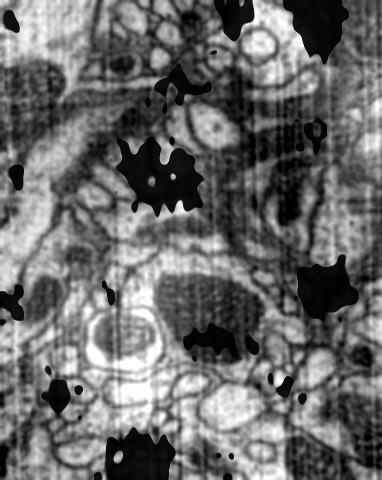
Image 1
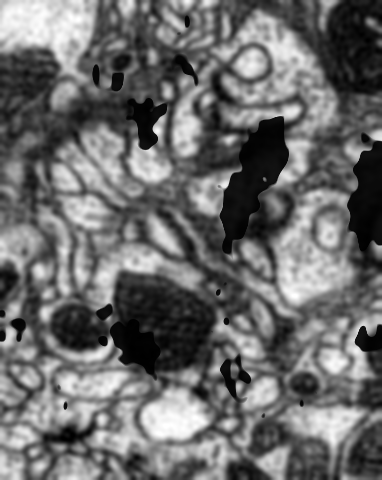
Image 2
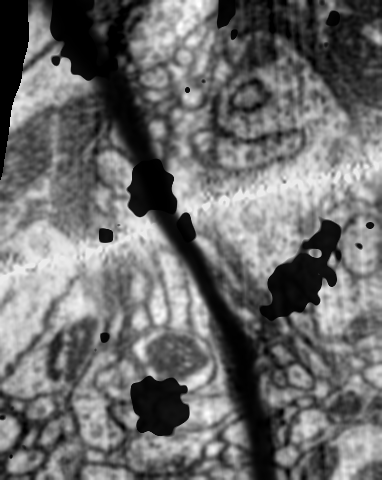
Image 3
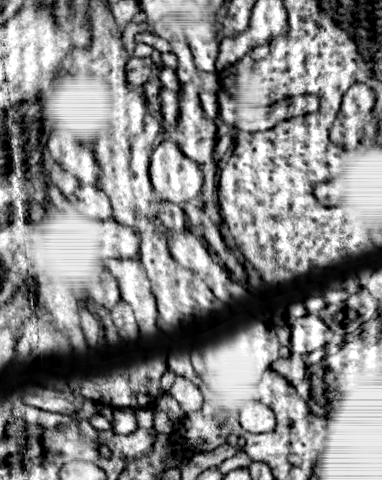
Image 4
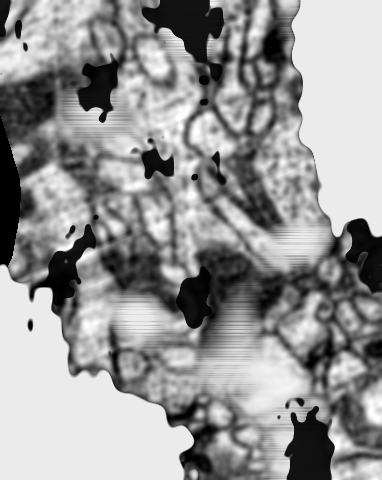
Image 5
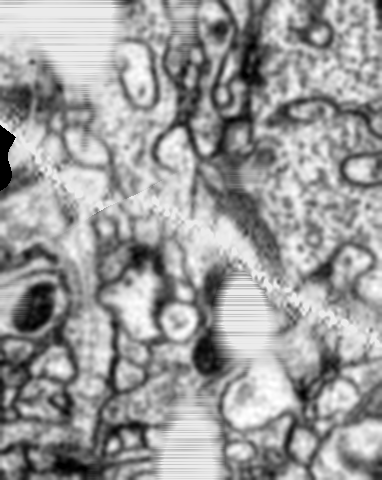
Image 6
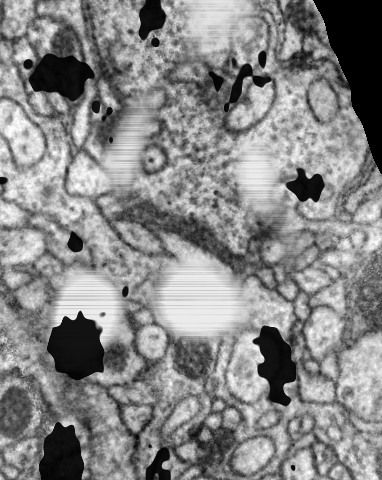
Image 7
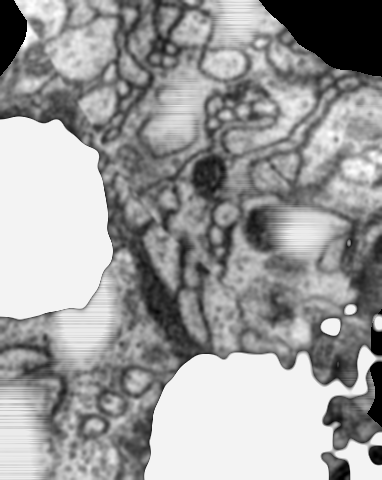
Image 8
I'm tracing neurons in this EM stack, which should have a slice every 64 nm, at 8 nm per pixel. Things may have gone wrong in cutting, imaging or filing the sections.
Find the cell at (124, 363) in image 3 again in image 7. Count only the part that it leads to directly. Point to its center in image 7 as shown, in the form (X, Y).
(139, 392)

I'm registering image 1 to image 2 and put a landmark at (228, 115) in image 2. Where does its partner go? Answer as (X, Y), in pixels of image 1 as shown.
(241, 101)

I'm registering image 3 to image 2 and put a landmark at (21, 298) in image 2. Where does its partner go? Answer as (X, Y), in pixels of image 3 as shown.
(114, 337)

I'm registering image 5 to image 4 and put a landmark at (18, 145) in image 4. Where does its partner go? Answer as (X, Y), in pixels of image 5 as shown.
(62, 94)

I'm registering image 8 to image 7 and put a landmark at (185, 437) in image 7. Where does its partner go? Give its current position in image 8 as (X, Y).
(264, 119)

